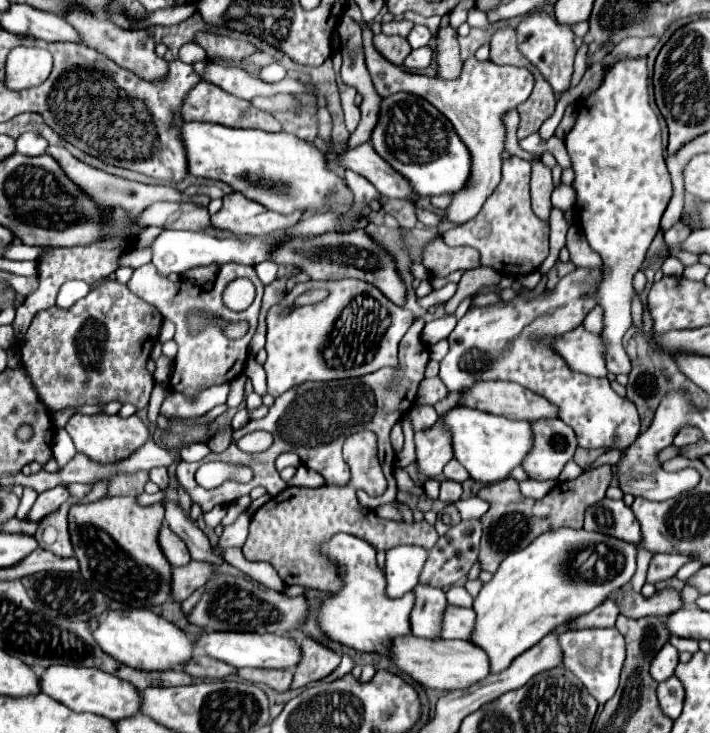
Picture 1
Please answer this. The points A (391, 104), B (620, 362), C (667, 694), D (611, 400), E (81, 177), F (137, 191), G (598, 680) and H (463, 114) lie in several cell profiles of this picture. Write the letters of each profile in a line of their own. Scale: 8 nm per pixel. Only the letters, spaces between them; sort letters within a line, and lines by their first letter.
A
B
C
D
E F
G
H

